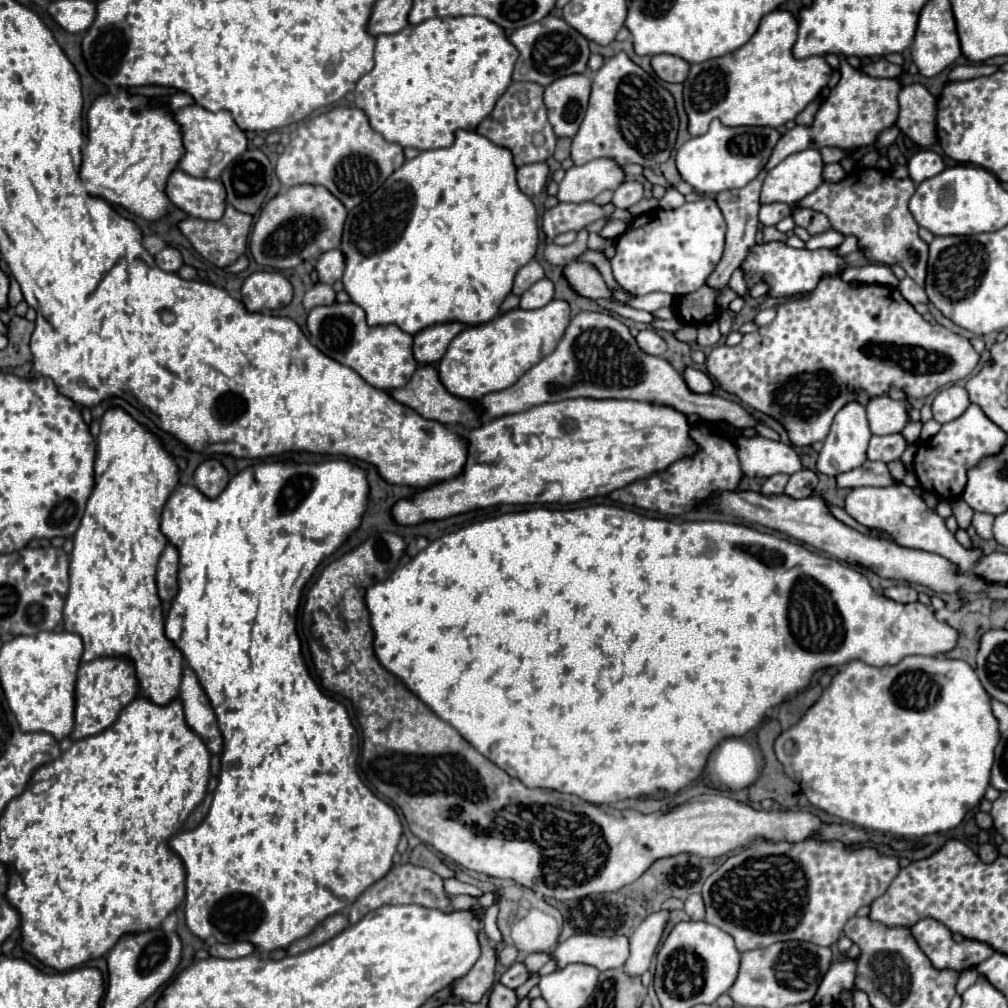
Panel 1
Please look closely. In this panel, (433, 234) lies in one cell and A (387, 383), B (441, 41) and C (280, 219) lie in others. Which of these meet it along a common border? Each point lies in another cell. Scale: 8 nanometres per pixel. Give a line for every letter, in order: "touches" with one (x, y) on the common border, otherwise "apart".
A: touches (379, 325)
B: touches (452, 141)
C: touches (342, 229)

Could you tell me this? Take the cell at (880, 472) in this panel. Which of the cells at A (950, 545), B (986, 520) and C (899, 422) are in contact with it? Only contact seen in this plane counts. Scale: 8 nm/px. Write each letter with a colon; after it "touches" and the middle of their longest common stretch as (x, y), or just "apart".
A: touches (873, 486)
B: apart
C: apart

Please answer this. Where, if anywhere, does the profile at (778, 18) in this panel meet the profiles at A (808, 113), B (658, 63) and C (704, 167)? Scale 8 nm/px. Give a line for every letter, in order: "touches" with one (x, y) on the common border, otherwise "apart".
A: touches (805, 107)
B: touches (687, 74)
C: touches (735, 126)

